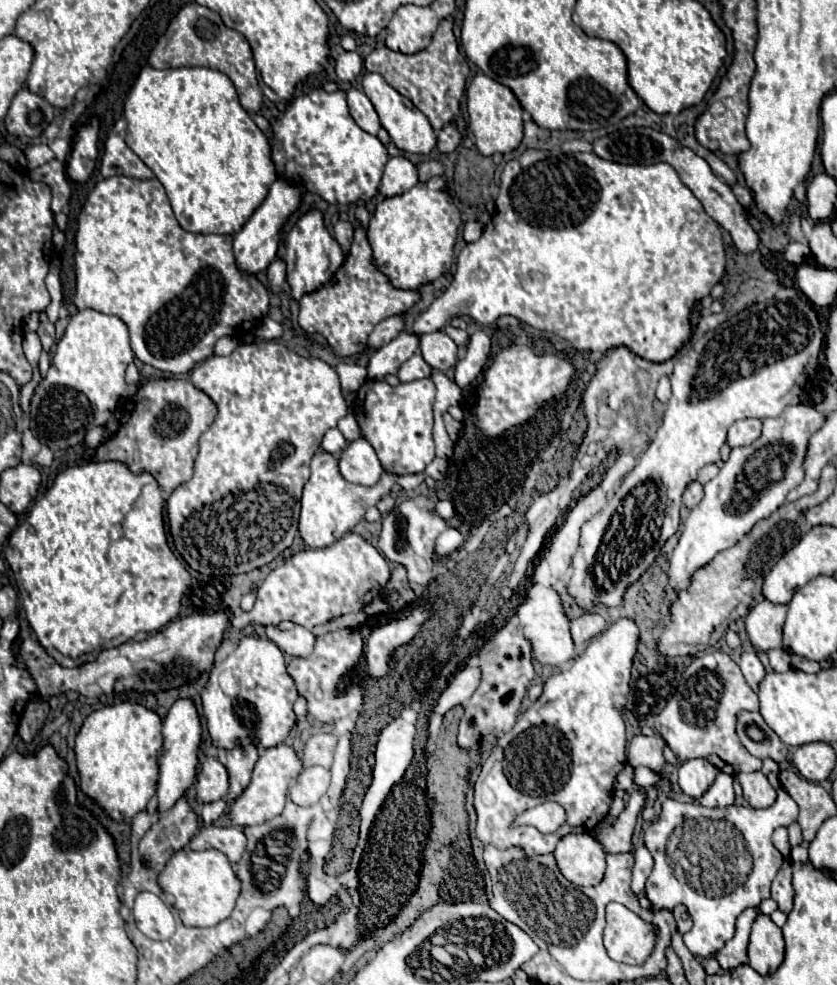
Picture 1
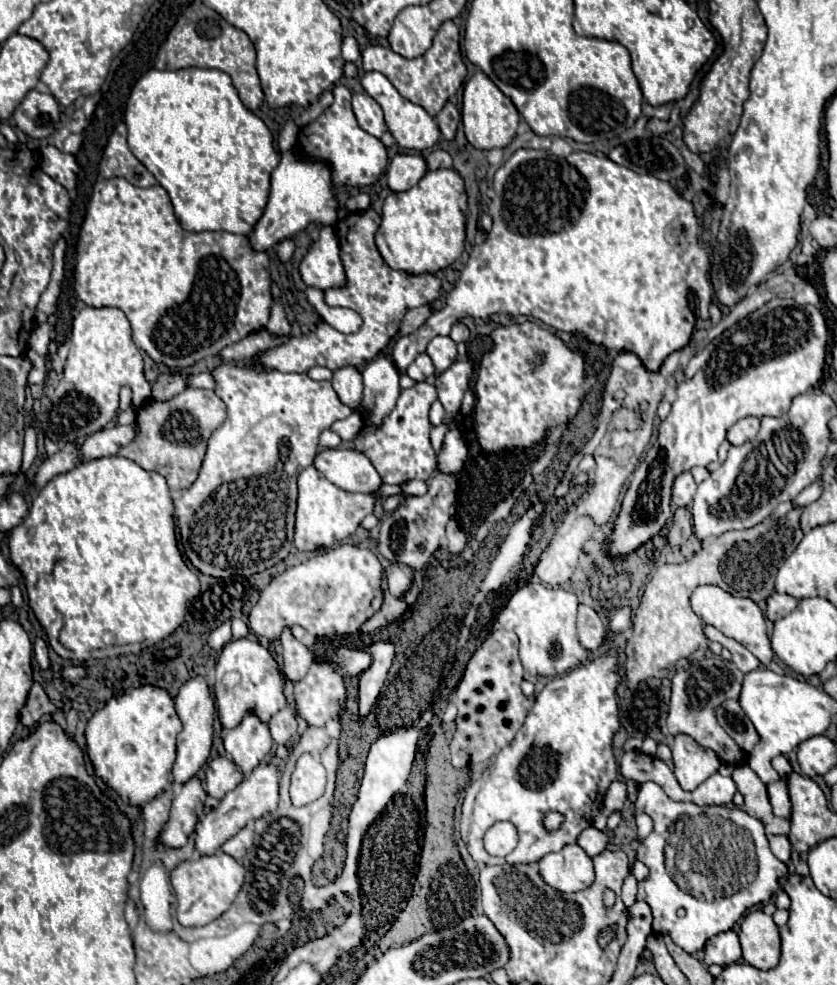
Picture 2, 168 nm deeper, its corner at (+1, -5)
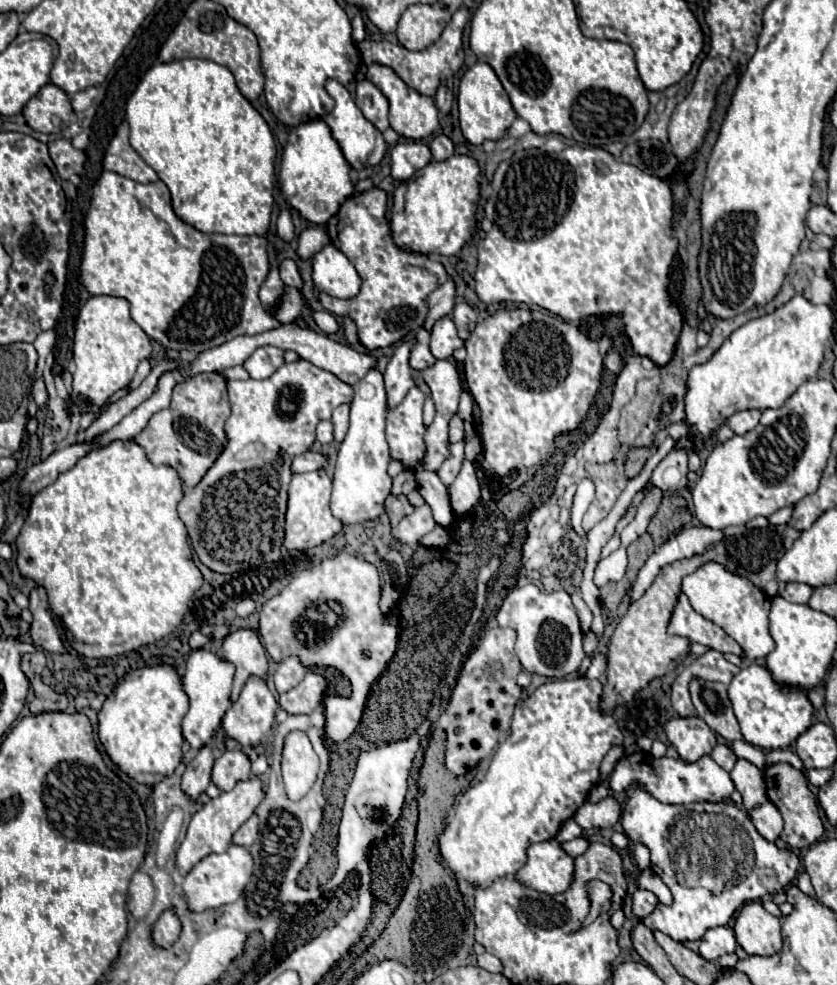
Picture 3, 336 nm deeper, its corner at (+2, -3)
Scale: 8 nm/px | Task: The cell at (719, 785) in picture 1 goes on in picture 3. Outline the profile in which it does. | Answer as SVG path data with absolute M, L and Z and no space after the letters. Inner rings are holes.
M635 752L623 756L609 780L613 792L627 790L633 782L637 782L643 790L649 790L653 798L665 804L691 804L691 802L723 802L735 790L729 774L711 760L711 756L699 758L697 762L681 762L681 758L653 758L649 752Z

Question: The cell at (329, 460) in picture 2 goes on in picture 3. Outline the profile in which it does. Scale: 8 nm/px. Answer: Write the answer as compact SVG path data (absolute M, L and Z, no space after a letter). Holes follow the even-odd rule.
M309 450L309 452L305 452L305 454L297 456L297 458L293 458L291 472L293 472L293 474L299 474L299 472L311 472L311 470L323 468L325 464L327 464L327 458L325 458L323 454Z

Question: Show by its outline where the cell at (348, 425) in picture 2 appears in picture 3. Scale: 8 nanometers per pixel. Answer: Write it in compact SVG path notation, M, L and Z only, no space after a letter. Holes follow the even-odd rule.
M323 420L319 426L317 426L317 440L321 444L329 444L333 442L333 424L329 420Z

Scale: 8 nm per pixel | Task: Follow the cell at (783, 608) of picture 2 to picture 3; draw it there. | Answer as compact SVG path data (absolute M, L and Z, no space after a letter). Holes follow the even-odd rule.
M789 582L783 588L783 598L795 604L805 604L811 598L811 594L813 594L813 586L805 586L799 582Z

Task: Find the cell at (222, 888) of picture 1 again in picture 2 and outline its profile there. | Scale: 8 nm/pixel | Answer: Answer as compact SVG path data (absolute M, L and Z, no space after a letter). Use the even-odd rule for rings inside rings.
M220 852L212 856L200 856L194 860L184 860L170 872L170 880L176 892L176 914L184 928L200 928L216 918L220 918L236 900L244 884L244 868L232 856Z

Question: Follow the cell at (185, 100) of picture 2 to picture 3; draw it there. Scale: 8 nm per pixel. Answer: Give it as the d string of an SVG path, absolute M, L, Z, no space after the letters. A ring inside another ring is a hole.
M185 58L149 68L127 102L127 122L131 126L131 146L167 184L181 220L201 232L267 232L275 188L275 140L263 116L239 92L229 68L203 58Z

